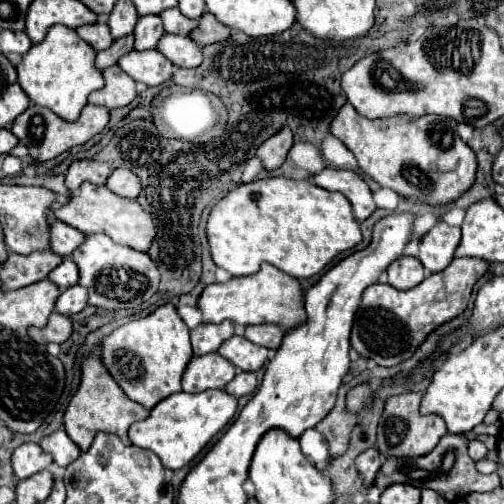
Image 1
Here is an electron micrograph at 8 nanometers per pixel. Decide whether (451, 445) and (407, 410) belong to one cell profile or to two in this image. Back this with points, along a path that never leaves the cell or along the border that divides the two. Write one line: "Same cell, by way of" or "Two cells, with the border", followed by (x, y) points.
Two cells, with the border (386, 459), (392, 457), (420, 458), (422, 455), (430, 454), (430, 451), (433, 451), (435, 446), (441, 441), (441, 438), (448, 433)

